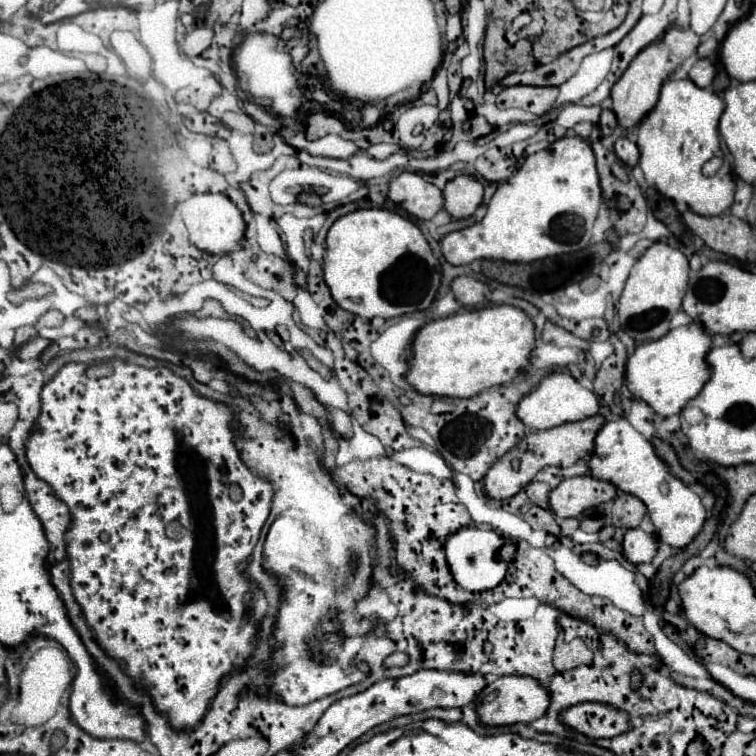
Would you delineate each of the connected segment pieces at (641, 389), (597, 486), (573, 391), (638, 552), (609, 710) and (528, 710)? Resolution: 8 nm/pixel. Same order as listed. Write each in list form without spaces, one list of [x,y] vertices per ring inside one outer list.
[[[691,323],[687,327],[671,329],[665,337],[657,341],[647,341],[637,345],[635,353],[627,359],[625,379],[629,391],[643,399],[657,415],[671,417],[679,415],[687,401],[697,397],[709,379],[711,371],[705,363],[705,355],[711,349],[711,337],[705,333],[703,325]]]
[[[591,475],[563,479],[549,495],[549,507],[555,517],[581,517],[587,509],[599,507],[617,495],[615,487],[607,481],[593,479]]]
[[[553,371],[543,381],[527,393],[519,405],[517,405],[517,417],[529,427],[529,429],[551,429],[561,423],[569,421],[581,421],[587,417],[593,417],[599,411],[599,401],[593,391],[581,387],[569,373],[565,371]]]
[[[629,529],[623,537],[623,555],[627,557],[629,563],[639,565],[639,563],[651,563],[651,559],[657,553],[657,537],[647,535],[641,529]]]
[[[579,703],[561,713],[563,725],[591,739],[615,737],[629,729],[627,713],[603,703]]]
[[[503,675],[489,683],[475,699],[475,711],[481,725],[513,725],[531,723],[545,715],[549,707],[549,693],[533,679],[523,675]]]

